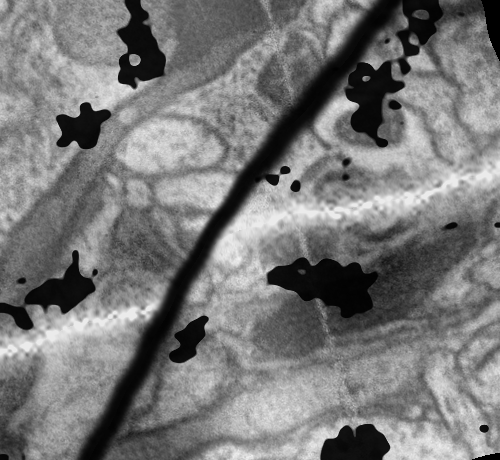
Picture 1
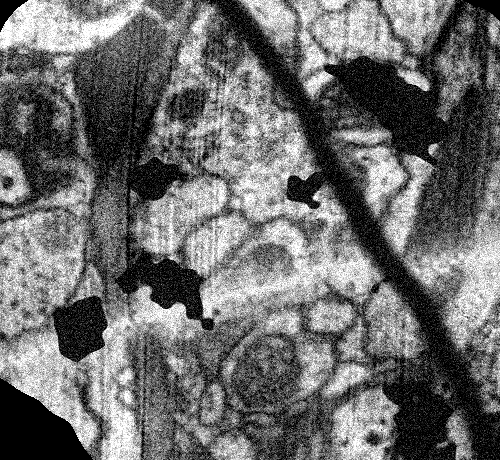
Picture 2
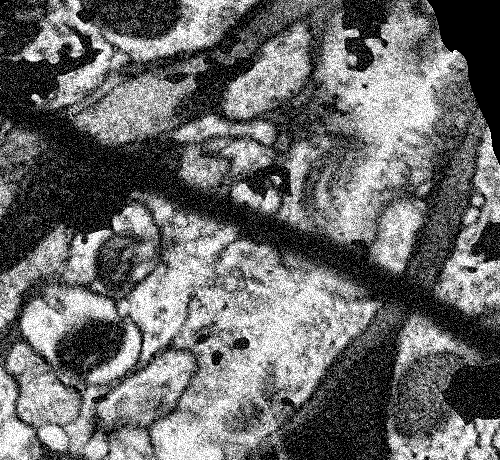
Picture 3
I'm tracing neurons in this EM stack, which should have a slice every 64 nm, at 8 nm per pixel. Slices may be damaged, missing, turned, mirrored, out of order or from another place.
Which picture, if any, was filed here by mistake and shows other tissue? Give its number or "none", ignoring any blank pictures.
none

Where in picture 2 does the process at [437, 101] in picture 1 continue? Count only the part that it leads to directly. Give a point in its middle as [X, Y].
[358, 29]

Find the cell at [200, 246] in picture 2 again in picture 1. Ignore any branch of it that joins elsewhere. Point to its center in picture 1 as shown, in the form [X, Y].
[219, 190]

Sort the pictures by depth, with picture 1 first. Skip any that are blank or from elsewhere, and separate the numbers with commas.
1, 3, 2

